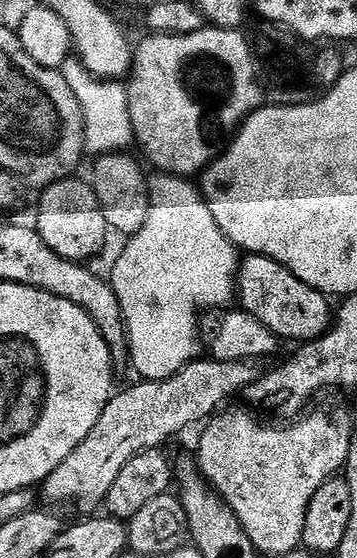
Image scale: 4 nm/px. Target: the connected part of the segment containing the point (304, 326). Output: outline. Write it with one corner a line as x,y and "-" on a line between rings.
249,254
239,264
236,297
241,308
254,315
278,339
287,337
293,343
315,341
323,337
332,324
332,305
327,294
308,287
286,267
262,254

